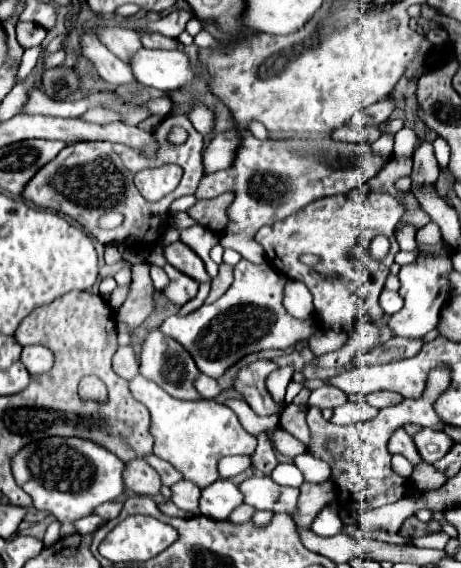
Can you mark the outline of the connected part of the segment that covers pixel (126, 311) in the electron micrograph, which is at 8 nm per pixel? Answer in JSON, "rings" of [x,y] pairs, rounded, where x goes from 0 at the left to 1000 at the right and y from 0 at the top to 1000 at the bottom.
{"rings":[[[310,460],[310,463],[289,467],[289,498],[284,498],[271,533],[254,548],[254,562],[267,565],[280,583],[289,583],[332,548],[336,540],[332,519],[336,519],[336,509],[323,488],[323,463]]]}

